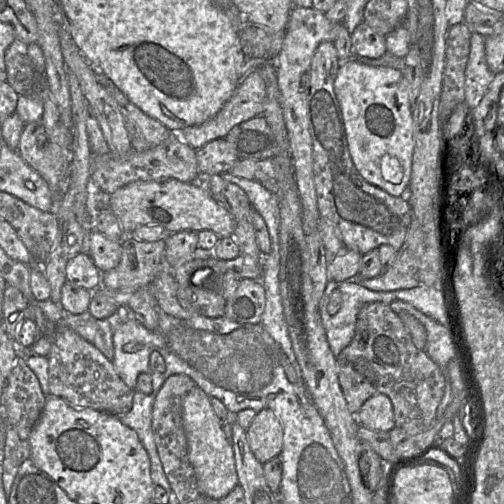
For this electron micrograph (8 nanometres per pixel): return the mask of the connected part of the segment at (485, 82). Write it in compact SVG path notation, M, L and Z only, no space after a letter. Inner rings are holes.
M471 32L470 52L465 68L465 100L469 108L476 107L493 80L493 74L486 61L485 36Z

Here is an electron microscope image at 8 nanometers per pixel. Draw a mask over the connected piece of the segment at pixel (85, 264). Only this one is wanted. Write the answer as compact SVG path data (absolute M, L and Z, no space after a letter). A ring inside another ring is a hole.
M86 251L72 257L66 265L66 282L89 291L101 286L102 274Z

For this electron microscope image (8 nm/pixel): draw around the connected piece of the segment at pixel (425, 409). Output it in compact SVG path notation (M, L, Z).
M365 304L356 319L352 341L336 357L337 374L344 398L351 413L357 414L363 403L375 394L387 395L393 406L395 426L411 435L423 433L434 425L437 407L445 392L445 376L427 353L413 344L411 335L389 304Z

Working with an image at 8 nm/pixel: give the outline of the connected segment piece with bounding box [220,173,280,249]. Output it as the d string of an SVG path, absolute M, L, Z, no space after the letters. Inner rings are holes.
M221 173L222 179L236 184L248 196L252 206L264 219L270 238L272 249L279 249L280 211L276 195L258 181L234 176L230 173Z

